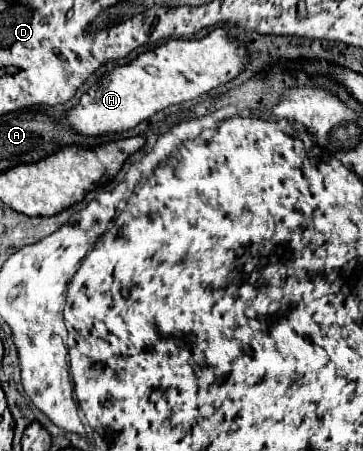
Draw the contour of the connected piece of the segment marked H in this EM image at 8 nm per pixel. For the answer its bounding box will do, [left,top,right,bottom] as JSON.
[57,28,245,138]

